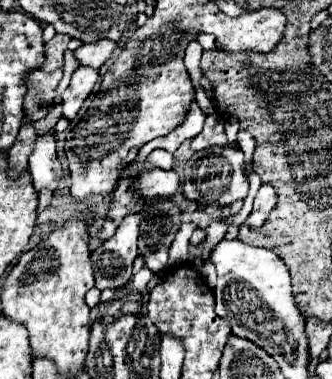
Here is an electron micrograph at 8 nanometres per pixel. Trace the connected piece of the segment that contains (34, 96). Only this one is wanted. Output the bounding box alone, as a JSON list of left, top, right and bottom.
[24,68,62,122]

